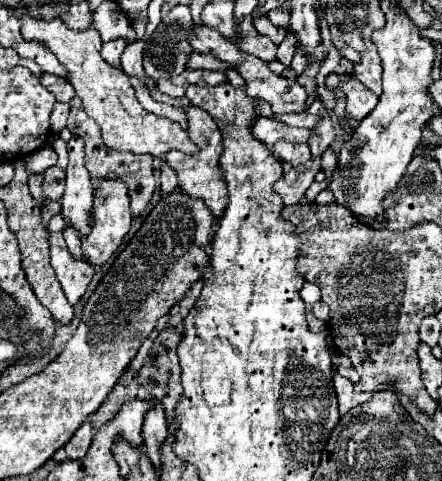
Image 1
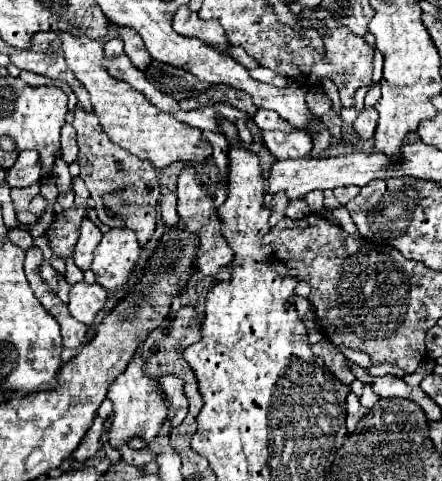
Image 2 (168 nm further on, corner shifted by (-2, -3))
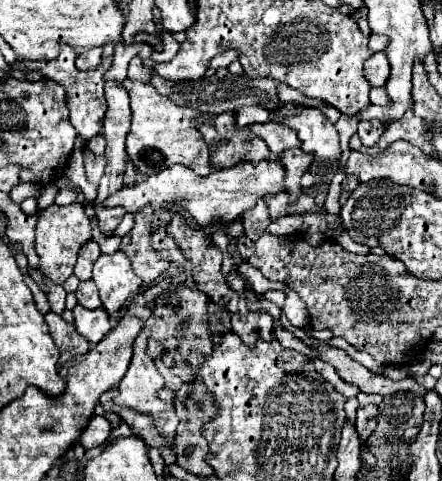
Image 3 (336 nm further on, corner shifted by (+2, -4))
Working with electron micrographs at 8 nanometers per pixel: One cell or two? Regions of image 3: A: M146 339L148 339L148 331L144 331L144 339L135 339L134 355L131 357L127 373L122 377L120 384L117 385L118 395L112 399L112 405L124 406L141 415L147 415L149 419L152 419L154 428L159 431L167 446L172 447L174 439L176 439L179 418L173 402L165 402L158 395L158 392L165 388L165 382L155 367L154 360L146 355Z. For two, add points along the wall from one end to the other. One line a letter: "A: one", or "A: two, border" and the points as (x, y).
A: one

